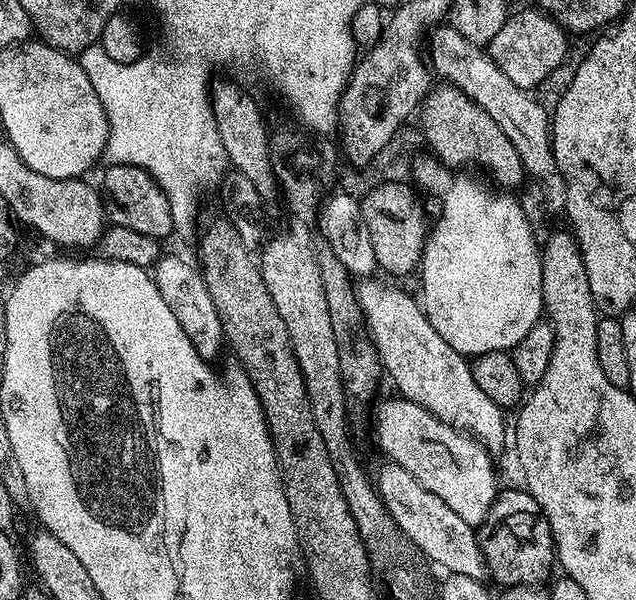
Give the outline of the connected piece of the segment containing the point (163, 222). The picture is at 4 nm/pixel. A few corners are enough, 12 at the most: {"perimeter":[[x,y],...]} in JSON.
{"perimeter":[[116,163],[100,182],[113,226],[165,241],[176,212],[139,167]]}

